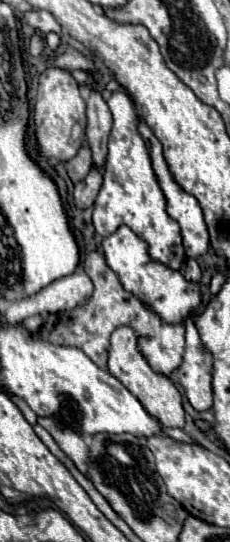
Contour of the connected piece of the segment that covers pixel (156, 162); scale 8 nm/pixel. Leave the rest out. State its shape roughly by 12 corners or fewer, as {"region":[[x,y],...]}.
{"region":[[142,120],[154,174],[166,212],[180,226],[186,256],[198,258],[210,246],[202,208],[176,184],[162,144]]}

